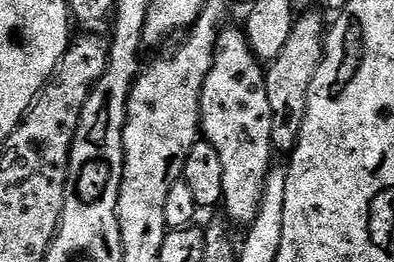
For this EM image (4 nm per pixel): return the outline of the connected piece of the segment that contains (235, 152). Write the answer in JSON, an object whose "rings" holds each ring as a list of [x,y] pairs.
{"rings":[[[242,29],[219,32],[209,76],[203,85],[199,109],[202,137],[221,156],[223,202],[232,223],[250,224],[263,204],[263,187],[273,169],[271,133],[273,116],[267,95],[267,76]]]}

